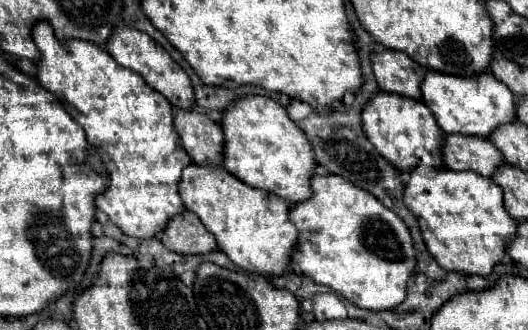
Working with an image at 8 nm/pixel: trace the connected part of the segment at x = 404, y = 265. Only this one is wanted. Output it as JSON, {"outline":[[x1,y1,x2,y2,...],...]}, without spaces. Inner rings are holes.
{"outline":[[315,176,313,196,295,204,291,222,299,230,293,268,313,282,345,296,357,308,393,310,407,294,407,282,417,270,413,240,405,222,373,194,341,176]]}

